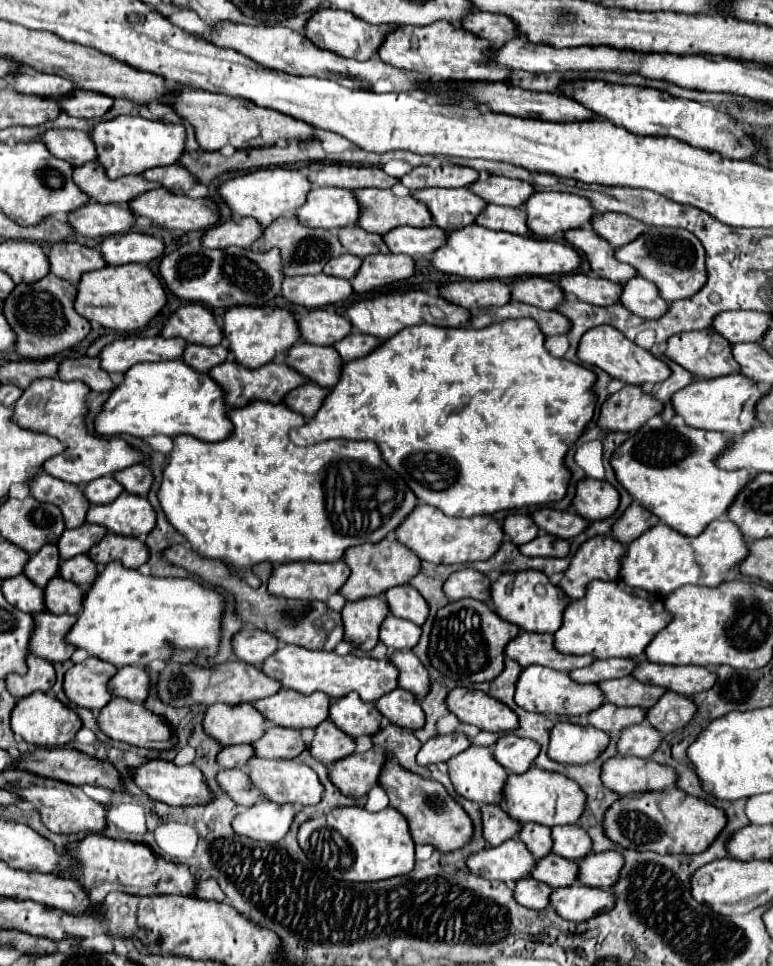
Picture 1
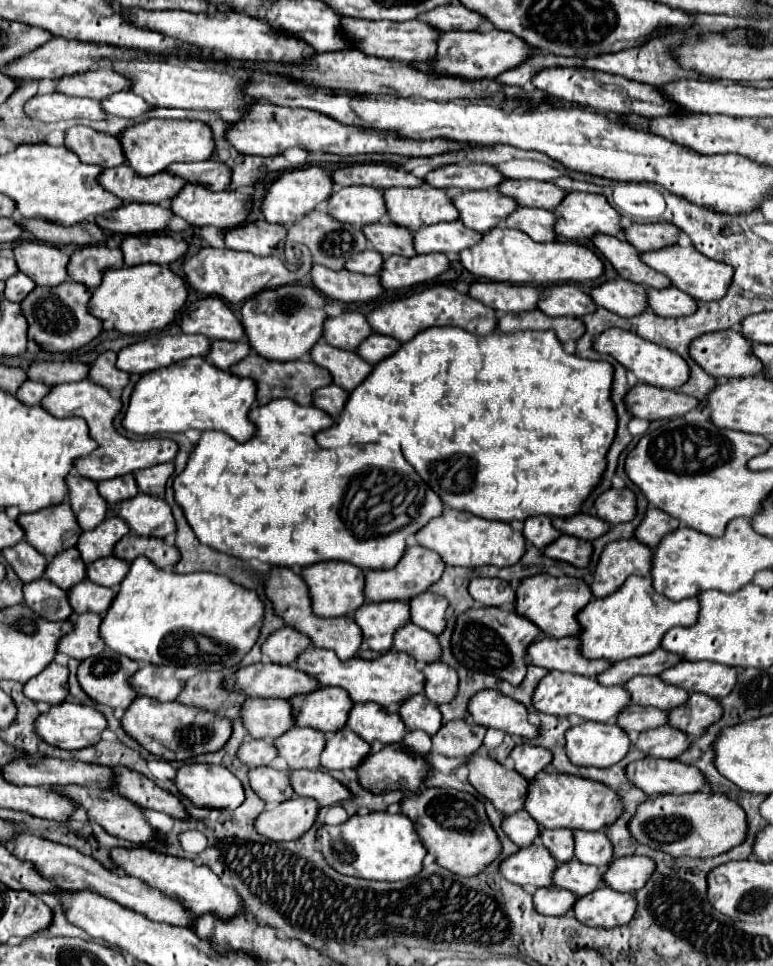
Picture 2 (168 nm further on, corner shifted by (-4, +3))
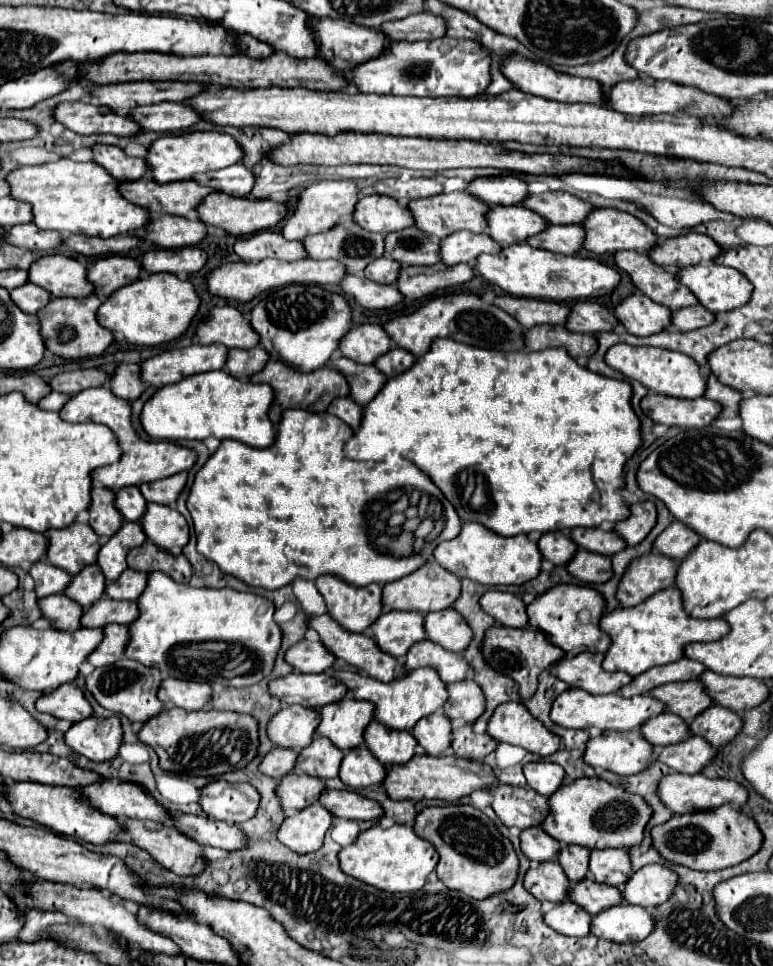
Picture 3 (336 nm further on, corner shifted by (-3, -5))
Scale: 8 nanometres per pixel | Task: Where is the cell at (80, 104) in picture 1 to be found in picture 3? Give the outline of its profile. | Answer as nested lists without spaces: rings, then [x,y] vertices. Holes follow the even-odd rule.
[[[158,103],[136,107],[128,115],[134,117],[134,121],[144,131],[160,131],[160,133],[190,129],[202,121],[202,115],[192,105],[184,103]]]

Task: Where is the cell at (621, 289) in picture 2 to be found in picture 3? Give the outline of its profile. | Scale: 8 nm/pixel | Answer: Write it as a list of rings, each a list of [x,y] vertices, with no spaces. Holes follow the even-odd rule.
[[[634,293],[624,299],[614,309],[614,315],[628,329],[628,333],[640,337],[660,333],[672,325],[672,311],[642,293]]]

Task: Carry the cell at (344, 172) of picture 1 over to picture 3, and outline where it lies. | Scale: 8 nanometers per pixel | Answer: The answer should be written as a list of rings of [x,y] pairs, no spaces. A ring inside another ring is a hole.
[[[414,179],[414,181],[408,181],[408,183],[396,181],[386,191],[386,195],[394,197],[402,203],[418,199],[418,197],[432,197],[432,195],[438,195],[438,193],[442,193],[442,185],[436,179]]]

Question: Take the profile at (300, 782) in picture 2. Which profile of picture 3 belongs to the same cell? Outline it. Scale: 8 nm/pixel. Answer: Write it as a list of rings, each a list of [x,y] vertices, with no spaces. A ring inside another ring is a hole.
[[[326,789],[320,797],[320,803],[330,809],[332,815],[342,819],[354,819],[354,821],[378,821],[384,815],[384,809],[380,803],[366,799],[358,795],[356,791],[334,791]]]

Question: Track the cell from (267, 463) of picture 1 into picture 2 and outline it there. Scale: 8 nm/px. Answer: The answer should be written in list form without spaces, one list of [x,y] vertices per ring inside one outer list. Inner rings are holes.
[[[273,399],[271,403],[263,405],[263,407],[253,407],[249,411],[249,419],[255,425],[255,435],[245,441],[245,443],[237,443],[235,439],[231,439],[229,435],[223,435],[219,431],[205,431],[201,433],[201,439],[195,443],[189,461],[185,465],[185,469],[175,477],[173,481],[173,493],[175,493],[175,501],[177,505],[183,509],[183,515],[187,519],[187,523],[191,525],[193,533],[197,535],[197,539],[217,551],[223,551],[227,555],[239,557],[239,559],[259,559],[271,565],[281,565],[281,567],[307,567],[313,563],[321,563],[321,561],[347,561],[353,563],[361,569],[391,569],[397,565],[397,561],[401,559],[403,551],[405,551],[405,541],[409,535],[413,535],[417,529],[421,529],[429,519],[441,515],[443,511],[443,503],[441,499],[429,489],[427,483],[423,483],[423,479],[415,473],[415,469],[403,459],[401,455],[401,439],[399,435],[379,435],[377,443],[349,443],[349,445],[341,445],[335,449],[327,449],[327,447],[319,447],[313,439],[313,435],[321,429],[327,429],[333,419],[319,411],[317,407],[311,405],[297,405],[291,399]],[[386,443],[386,445],[381,445]],[[369,444],[369,445],[367,445]],[[397,497],[397,499],[395,499]],[[393,501],[407,501],[407,507],[397,507]],[[403,515],[409,517],[409,521],[401,521]],[[399,517],[399,519],[397,519]]]

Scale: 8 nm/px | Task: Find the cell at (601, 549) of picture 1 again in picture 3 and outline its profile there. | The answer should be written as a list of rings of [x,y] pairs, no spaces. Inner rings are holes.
[[[648,553],[634,559],[624,573],[618,587],[618,601],[622,607],[634,607],[662,589],[676,585],[678,563],[666,555]]]

